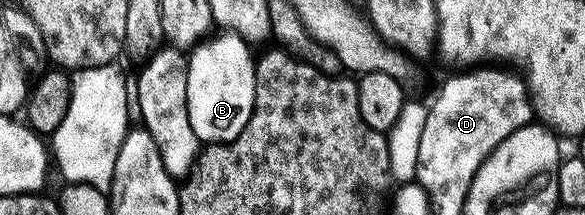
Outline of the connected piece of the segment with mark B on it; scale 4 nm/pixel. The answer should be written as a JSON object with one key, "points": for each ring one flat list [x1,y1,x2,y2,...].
{"points":[[230,31,197,45,188,56,186,111,202,144,226,144,241,133,252,115,256,97,255,57,243,38]]}

